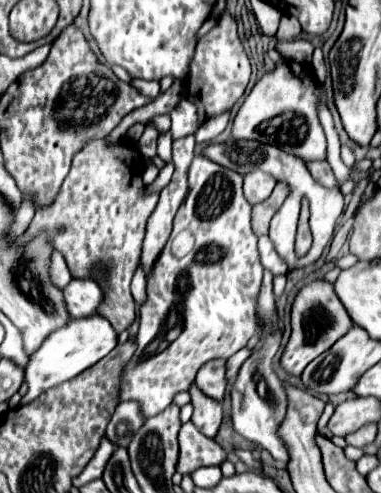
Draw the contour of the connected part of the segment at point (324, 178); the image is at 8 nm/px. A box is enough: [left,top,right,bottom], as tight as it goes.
[307,162,337,188]

